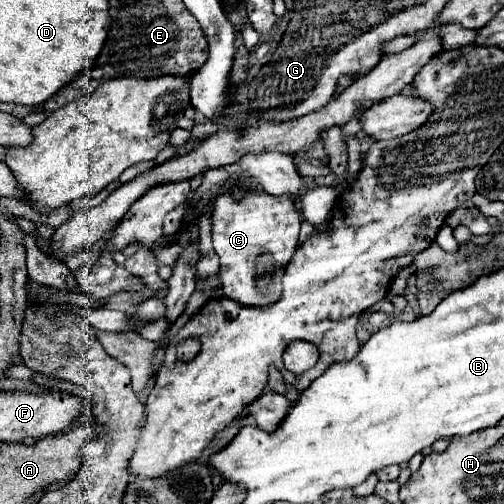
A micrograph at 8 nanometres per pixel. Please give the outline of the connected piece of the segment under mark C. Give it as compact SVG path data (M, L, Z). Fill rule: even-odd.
M235 189L227 195L221 195L215 201L215 213L211 221L213 221L213 247L221 263L219 281L223 295L247 307L275 303L277 291L263 293L257 287L255 259L259 255L269 253L273 257L275 271L281 271L291 261L291 255L299 245L299 225L301 225L293 199L287 199L285 195L275 197L267 193L255 197L253 189Z

